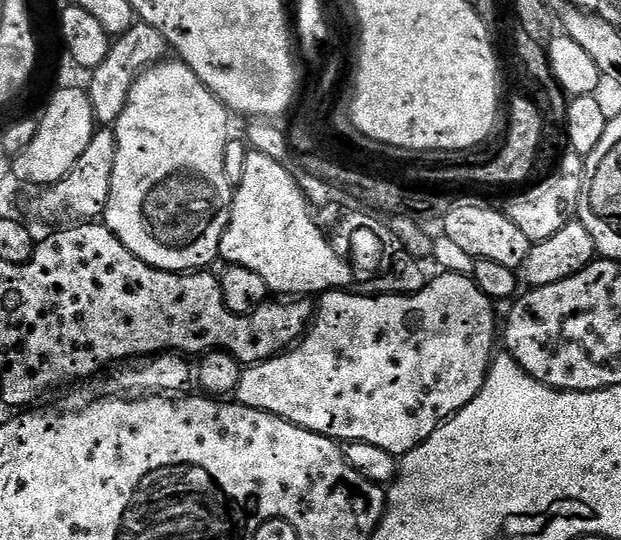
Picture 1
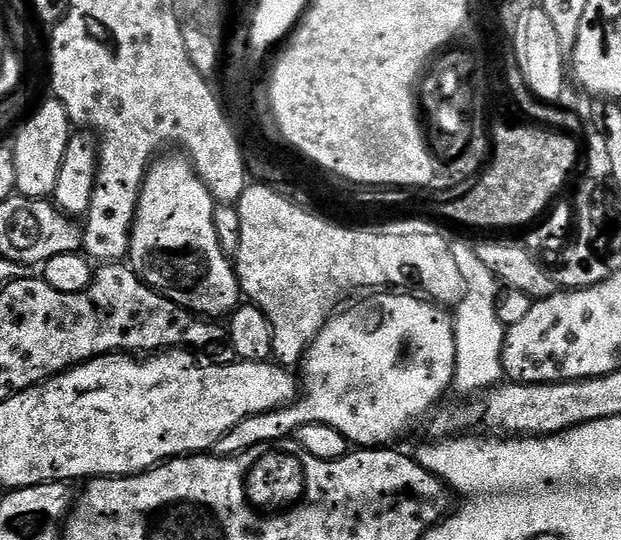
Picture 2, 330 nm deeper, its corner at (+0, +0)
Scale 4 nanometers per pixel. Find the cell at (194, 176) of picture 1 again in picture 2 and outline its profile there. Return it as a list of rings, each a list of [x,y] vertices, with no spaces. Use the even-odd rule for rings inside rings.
[[[164,154],[153,160],[152,167],[144,176],[128,247],[130,267],[153,290],[165,296],[167,300],[174,301],[178,306],[190,309],[197,316],[227,317],[236,311],[241,303],[242,293],[233,261],[218,242],[218,230],[214,230],[217,201],[213,200],[212,191],[205,186],[195,167],[183,155],[168,155]]]

